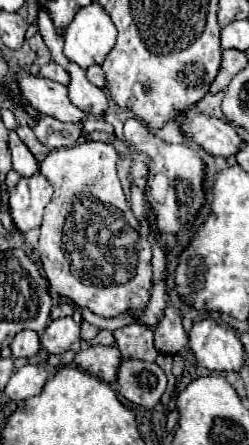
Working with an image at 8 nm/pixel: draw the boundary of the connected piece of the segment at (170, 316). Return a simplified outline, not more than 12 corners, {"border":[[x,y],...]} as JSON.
{"border":[[169,300],[153,332],[161,354],[179,354],[187,346],[181,312]]}

